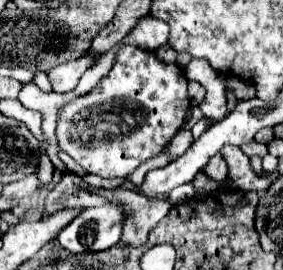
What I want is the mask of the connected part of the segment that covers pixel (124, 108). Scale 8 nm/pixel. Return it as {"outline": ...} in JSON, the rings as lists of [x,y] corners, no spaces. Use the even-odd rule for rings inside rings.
{"outline":[[[125,45],[117,51],[111,71],[95,85],[87,95],[81,95],[59,109],[57,117],[57,143],[83,171],[115,179],[133,173],[141,163],[161,153],[163,145],[175,135],[187,115],[187,77],[181,67],[167,65],[157,59],[155,53]]]}

